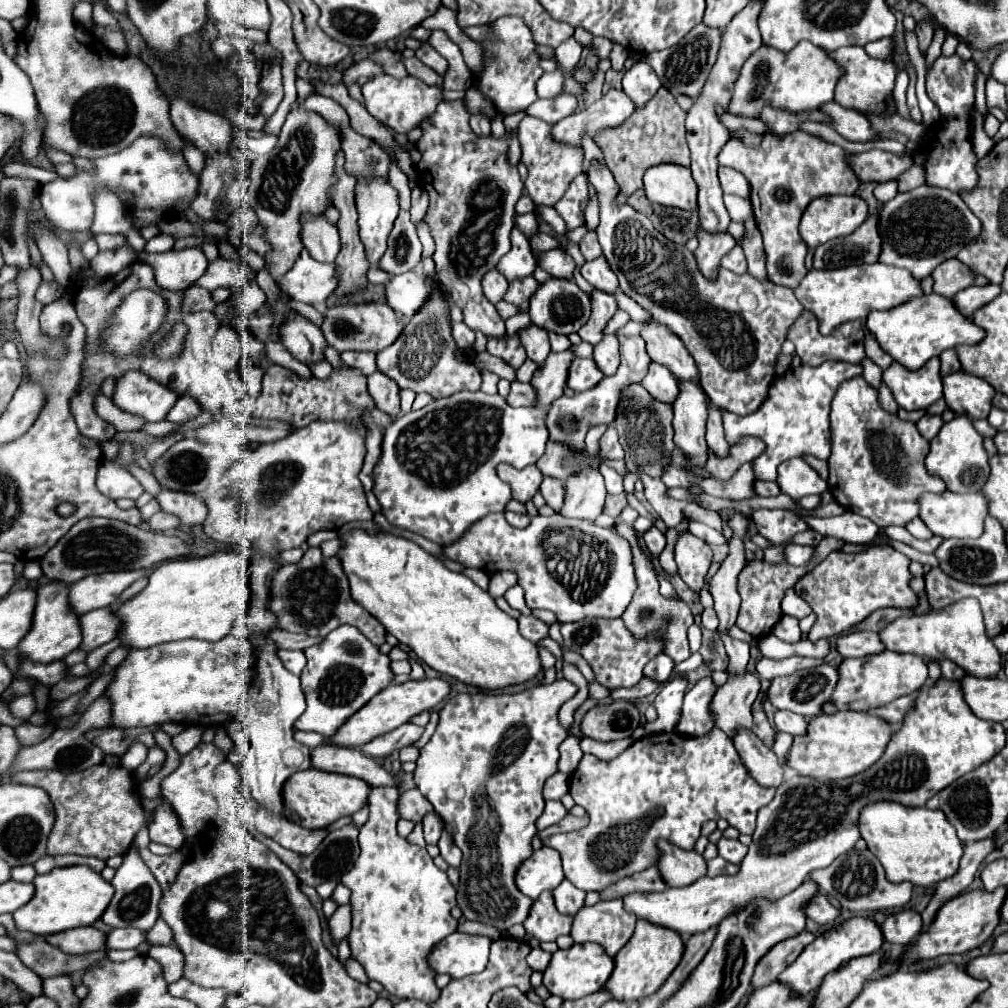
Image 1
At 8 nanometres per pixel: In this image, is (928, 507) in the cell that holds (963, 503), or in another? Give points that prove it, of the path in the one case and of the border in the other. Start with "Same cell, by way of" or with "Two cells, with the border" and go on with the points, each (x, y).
Same cell, by way of (944, 504)

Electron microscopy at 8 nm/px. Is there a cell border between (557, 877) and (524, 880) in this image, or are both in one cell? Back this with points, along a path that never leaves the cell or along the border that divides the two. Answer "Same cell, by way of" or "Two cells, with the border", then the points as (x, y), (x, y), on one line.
Same cell, by way of (539, 872), (525, 881)

